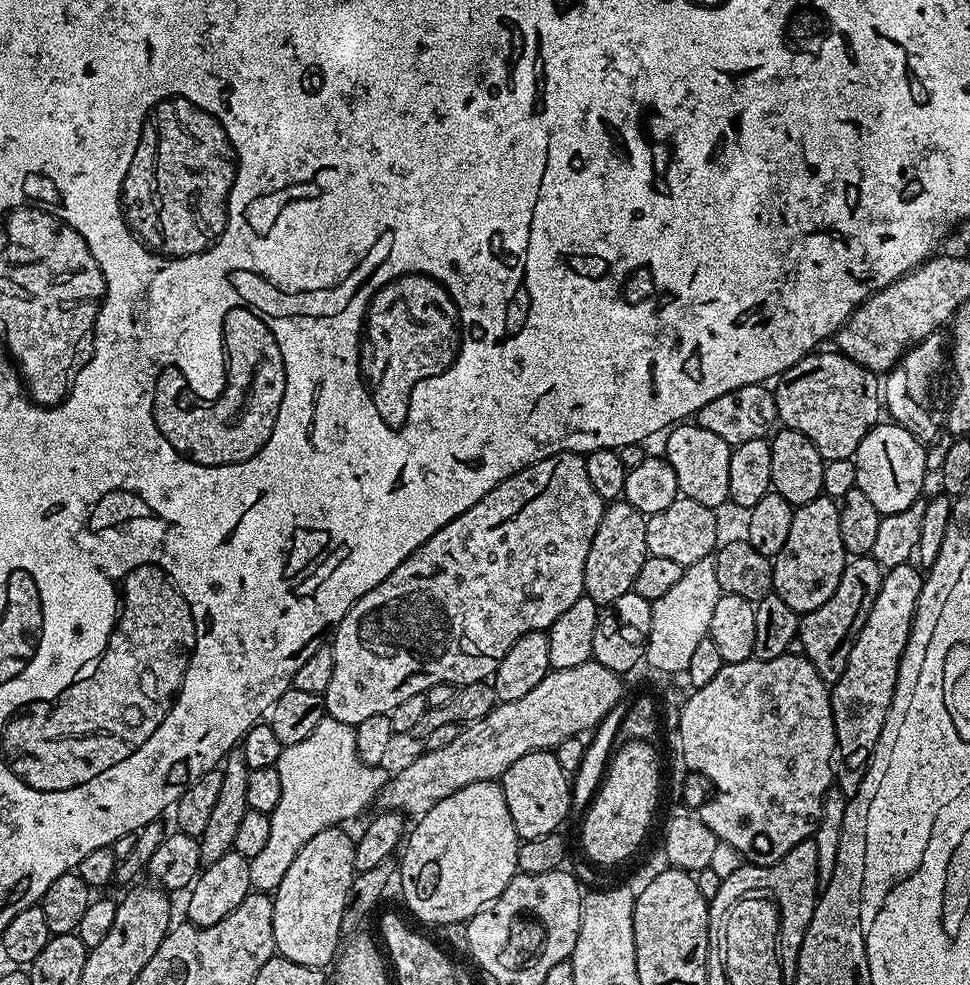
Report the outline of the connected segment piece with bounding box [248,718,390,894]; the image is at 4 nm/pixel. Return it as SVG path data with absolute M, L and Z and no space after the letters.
M331 718L318 722L310 738L302 738L302 742L285 746L275 767L278 778L282 778L282 798L278 798L278 806L270 813L270 838L265 848L259 854L254 854L248 862L253 889L265 894L275 893L282 878L286 878L286 870L290 870L290 862L298 858L298 850L302 850L302 846L306 846L314 834L322 834L322 830L343 825L343 820L362 815L371 804L377 803L380 791L390 779L387 767L364 764L358 758L355 727Z

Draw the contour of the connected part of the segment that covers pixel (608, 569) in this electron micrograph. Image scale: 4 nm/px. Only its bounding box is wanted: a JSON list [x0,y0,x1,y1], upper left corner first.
[584,498,648,606]

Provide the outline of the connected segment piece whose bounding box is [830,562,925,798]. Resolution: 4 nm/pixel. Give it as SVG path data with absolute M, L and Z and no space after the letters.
M912 562L885 571L878 598L874 598L874 606L870 606L870 614L850 650L846 670L842 670L835 684L831 685L838 757L834 768L834 784L846 798L858 794L858 786L862 786L868 761L872 759L872 751L882 734L886 714L892 708L898 666L910 638L910 626L918 606L918 594L922 594L924 578L925 573Z

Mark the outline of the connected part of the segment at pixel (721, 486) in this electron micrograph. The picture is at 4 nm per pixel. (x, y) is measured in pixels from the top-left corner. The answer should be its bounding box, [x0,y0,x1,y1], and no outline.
[662,422,732,510]

